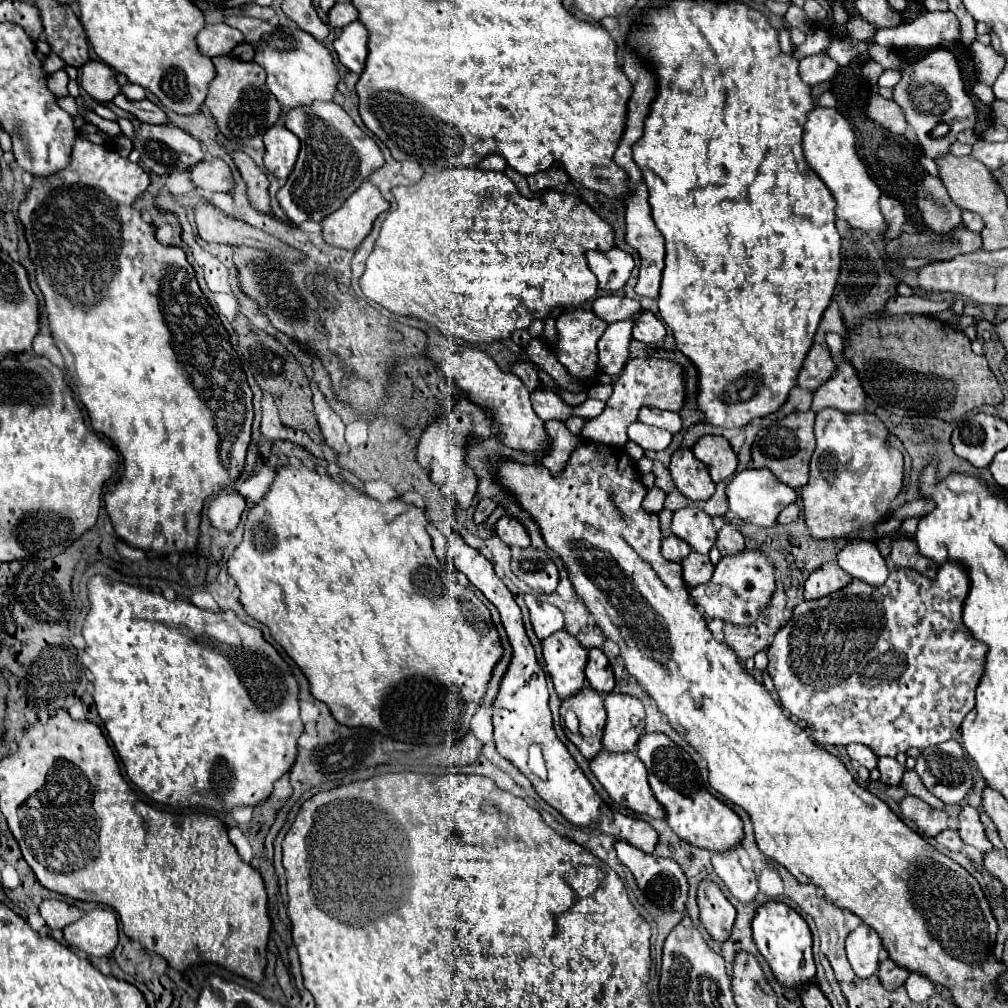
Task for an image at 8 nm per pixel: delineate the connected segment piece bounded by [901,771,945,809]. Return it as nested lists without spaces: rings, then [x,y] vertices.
[[[907,771],[907,773],[903,775],[901,787],[903,787],[909,795],[915,795],[915,797],[923,799],[923,801],[929,803],[931,807],[937,807],[937,809],[943,809],[943,807],[945,807],[945,805],[943,805],[943,803],[921,783],[921,779],[919,779],[919,775],[917,775],[915,771]]]

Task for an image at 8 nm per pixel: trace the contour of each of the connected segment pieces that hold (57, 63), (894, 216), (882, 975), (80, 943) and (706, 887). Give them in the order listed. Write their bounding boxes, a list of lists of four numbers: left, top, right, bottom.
[[43,51,65,75],[881,195,905,239],[879,957,909,991],[63,909,117,957],[697,881,735,941]]

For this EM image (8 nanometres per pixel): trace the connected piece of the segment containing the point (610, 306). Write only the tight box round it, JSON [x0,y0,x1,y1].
[593,295,639,323]

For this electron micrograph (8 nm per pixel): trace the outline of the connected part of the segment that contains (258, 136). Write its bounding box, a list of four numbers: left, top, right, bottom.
[205,55,281,149]

